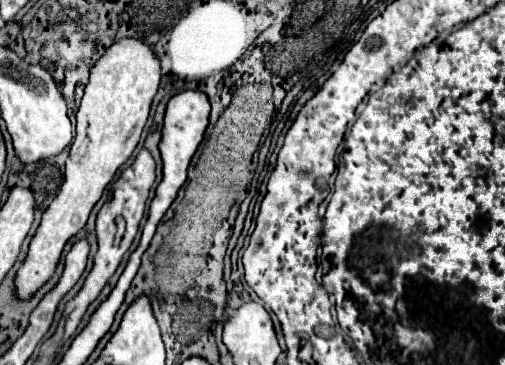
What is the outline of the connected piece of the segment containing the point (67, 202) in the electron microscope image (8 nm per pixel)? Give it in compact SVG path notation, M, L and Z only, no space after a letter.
M122 38L114 42L92 66L80 110L76 112L76 136L66 160L64 184L42 214L24 266L16 274L16 290L22 298L30 298L52 276L64 244L84 228L88 214L100 200L104 188L132 156L148 120L152 98L160 88L160 80L160 58L156 56L154 46L140 38Z

